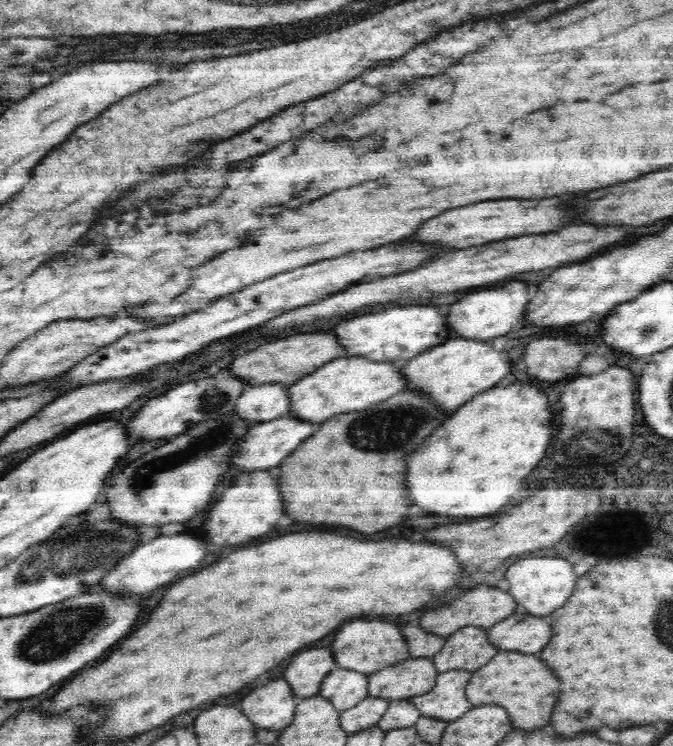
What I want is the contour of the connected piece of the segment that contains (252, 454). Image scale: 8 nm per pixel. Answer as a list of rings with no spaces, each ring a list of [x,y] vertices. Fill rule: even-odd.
[[[290,416],[254,424],[246,432],[244,440],[240,440],[232,448],[232,464],[244,470],[272,470],[280,466],[292,452],[316,431],[317,425],[302,421],[298,417]]]

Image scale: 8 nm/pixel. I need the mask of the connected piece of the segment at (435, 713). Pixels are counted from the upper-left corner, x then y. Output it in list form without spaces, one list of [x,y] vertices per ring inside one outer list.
[[[462,670],[440,674],[438,684],[432,692],[411,697],[409,700],[423,716],[443,721],[458,720],[472,708],[466,698],[466,686],[470,678],[472,674]]]

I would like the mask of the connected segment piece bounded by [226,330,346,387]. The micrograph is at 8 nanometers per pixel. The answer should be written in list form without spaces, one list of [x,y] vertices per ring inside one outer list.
[[[314,330],[312,333],[300,333],[260,345],[236,357],[226,370],[250,387],[266,383],[290,385],[332,359],[344,356],[346,356],[346,349],[340,345],[334,333]]]

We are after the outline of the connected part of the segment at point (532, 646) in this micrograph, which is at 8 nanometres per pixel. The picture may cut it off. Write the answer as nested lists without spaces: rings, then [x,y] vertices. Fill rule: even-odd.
[[[514,614],[488,630],[490,642],[500,650],[518,650],[522,654],[540,652],[552,638],[550,624],[538,616]]]

